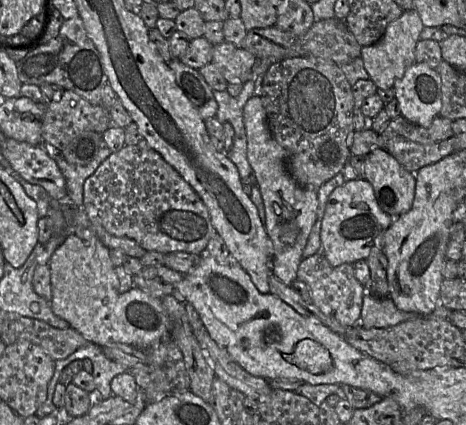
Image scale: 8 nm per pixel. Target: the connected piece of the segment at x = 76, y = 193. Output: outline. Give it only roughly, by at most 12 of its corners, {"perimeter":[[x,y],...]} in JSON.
{"perimeter":[[43,144],[61,170],[72,207],[83,207],[83,185],[112,153],[100,147],[86,166],[70,164]]}

